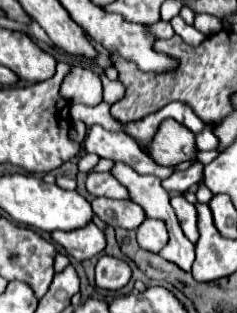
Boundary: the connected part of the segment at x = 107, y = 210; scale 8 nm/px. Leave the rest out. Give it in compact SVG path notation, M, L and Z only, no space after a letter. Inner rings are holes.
M94 198L92 210L108 226L118 226L118 228L126 228L126 230L136 230L146 218L142 206L138 206L136 202L130 202L130 200Z

